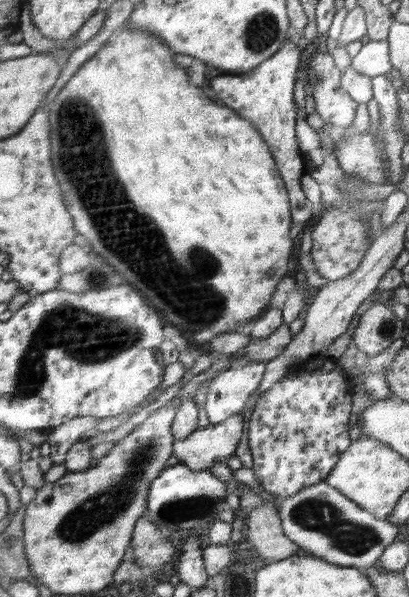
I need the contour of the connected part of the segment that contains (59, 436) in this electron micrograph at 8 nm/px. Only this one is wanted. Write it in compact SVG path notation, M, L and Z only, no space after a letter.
M78 416L49 430L49 438L47 439L50 444L49 458L53 463L62 464L72 445L76 442L80 442L82 435L86 432L96 429L98 421L100 421L98 417Z

